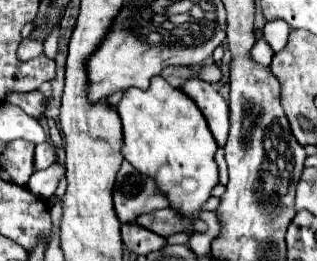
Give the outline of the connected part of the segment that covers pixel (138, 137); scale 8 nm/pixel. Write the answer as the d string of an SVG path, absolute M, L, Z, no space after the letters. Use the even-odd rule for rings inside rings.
M156 75L146 91L130 87L118 103L118 113L124 127L124 159L142 175L156 181L158 191L166 195L168 207L174 213L196 219L212 189L218 185L218 167L214 161L218 143L196 103ZM186 181L194 181L194 189L186 189Z

